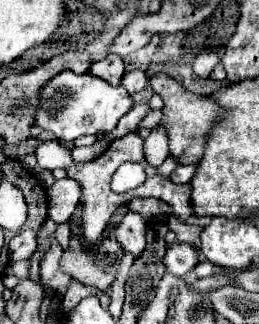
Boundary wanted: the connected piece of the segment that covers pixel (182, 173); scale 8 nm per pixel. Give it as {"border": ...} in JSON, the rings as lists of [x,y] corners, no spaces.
{"border":[[[179,166],[173,174],[171,174],[171,180],[173,180],[173,184],[185,184],[185,182],[189,182],[191,178],[193,178],[193,172],[195,172],[195,168],[197,166]]]}

